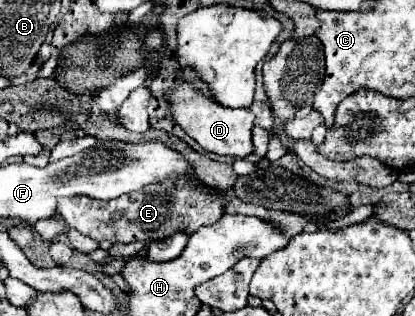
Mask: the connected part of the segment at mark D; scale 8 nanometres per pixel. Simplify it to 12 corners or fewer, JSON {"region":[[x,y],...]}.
{"region":[[189,83],[167,91],[203,151],[253,153],[251,109],[219,107]]}

